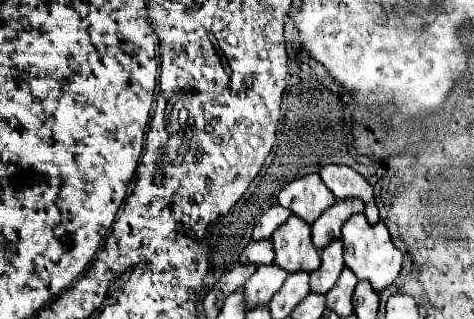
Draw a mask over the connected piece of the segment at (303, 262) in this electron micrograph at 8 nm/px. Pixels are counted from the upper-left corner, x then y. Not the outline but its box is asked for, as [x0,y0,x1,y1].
[272,216,320,272]

